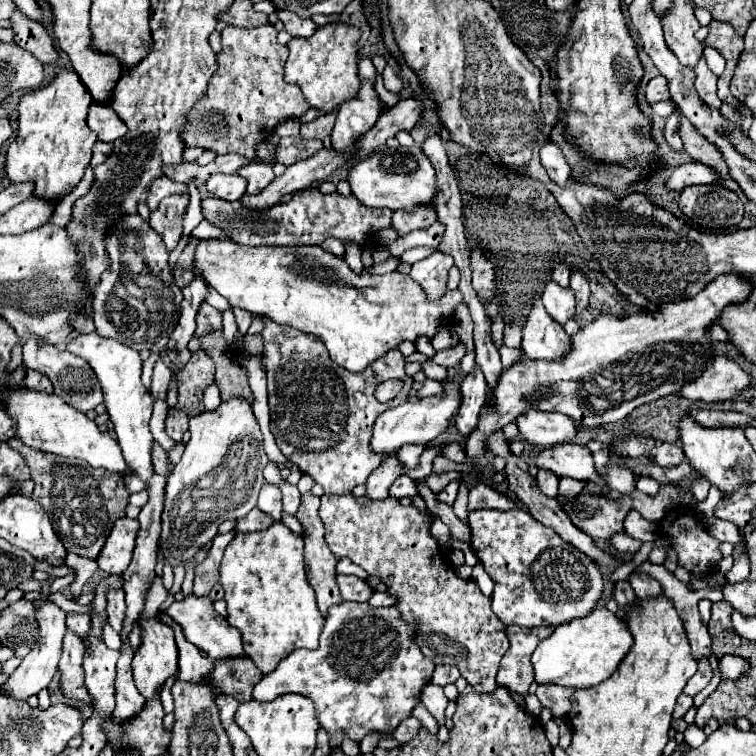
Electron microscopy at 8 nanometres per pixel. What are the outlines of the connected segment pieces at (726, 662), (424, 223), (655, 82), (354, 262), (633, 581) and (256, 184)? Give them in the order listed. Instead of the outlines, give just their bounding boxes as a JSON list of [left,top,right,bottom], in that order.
[[719,655,749,679],[393,207,435,235],[645,77,671,103],[344,243,363,274],[627,571,661,599],[237,163,275,195]]

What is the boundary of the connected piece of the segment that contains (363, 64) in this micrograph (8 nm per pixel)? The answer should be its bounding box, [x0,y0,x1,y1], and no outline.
[358,57,376,84]

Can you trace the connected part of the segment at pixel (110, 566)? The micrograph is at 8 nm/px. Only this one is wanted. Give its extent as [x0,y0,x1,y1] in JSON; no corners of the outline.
[97,517,139,575]

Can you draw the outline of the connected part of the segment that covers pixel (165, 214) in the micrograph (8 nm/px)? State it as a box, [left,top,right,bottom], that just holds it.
[149,195,189,251]

